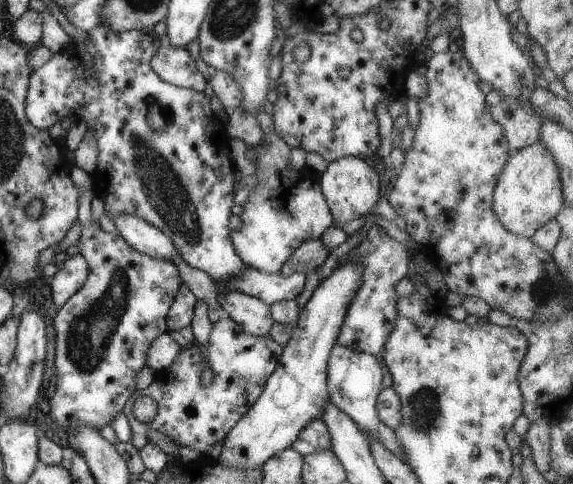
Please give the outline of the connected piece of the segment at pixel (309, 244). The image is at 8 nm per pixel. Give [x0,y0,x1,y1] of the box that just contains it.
[280,238,330,277]

